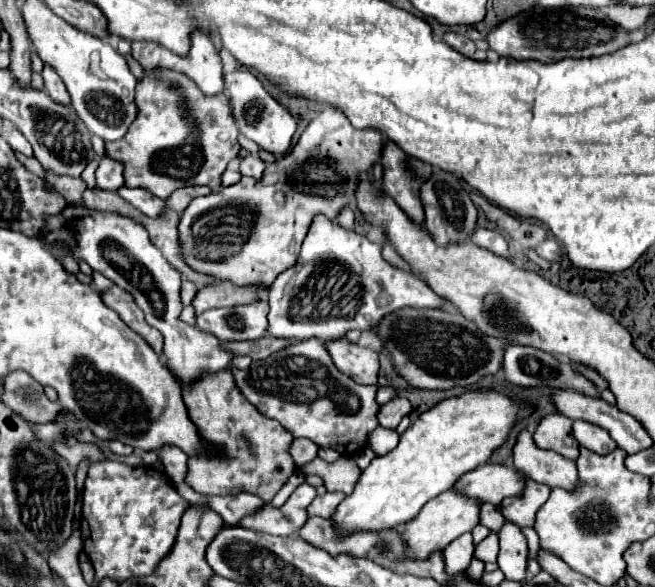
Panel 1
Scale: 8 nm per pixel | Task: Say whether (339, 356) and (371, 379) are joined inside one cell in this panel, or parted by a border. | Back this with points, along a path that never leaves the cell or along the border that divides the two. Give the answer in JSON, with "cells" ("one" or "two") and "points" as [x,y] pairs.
{"cells":"one","points":[[363,361]]}

